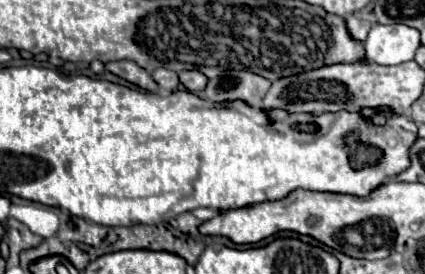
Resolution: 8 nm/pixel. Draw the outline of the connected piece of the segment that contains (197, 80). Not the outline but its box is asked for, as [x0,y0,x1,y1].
[180,71,208,93]

